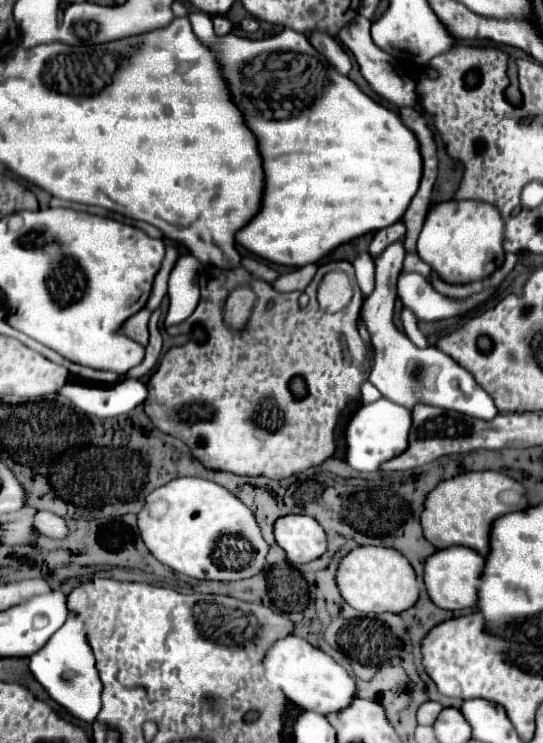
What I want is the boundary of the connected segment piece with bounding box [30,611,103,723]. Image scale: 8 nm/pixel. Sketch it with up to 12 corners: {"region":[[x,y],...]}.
{"region":[[74,611],[36,655],[34,679],[72,717],[100,713],[84,621]]}

